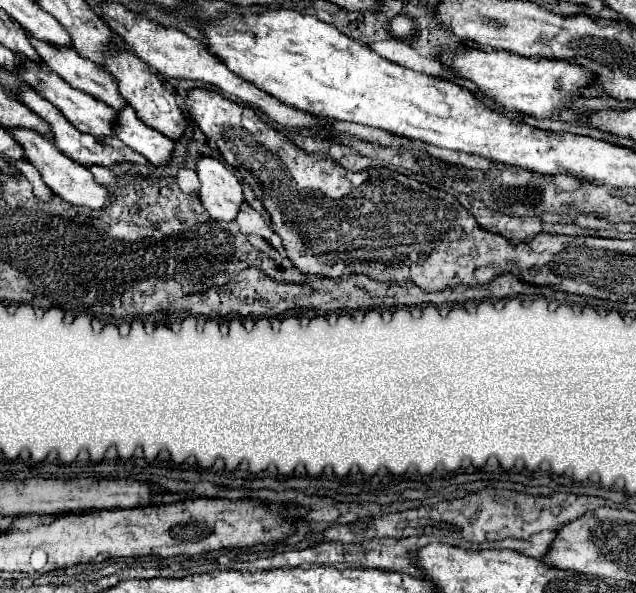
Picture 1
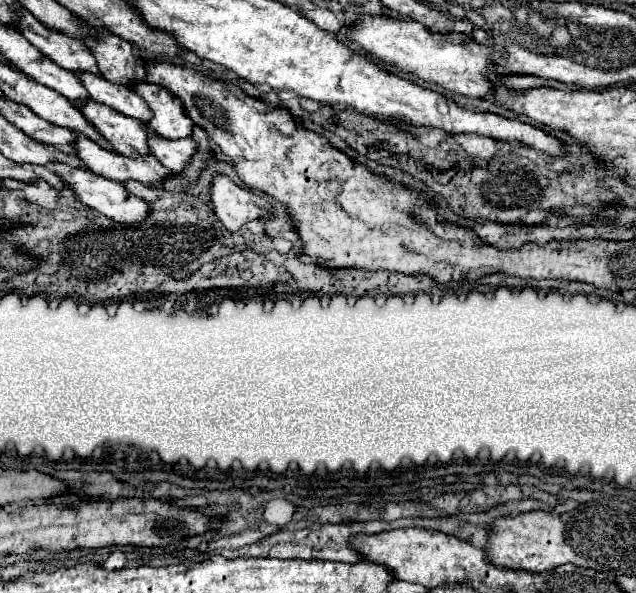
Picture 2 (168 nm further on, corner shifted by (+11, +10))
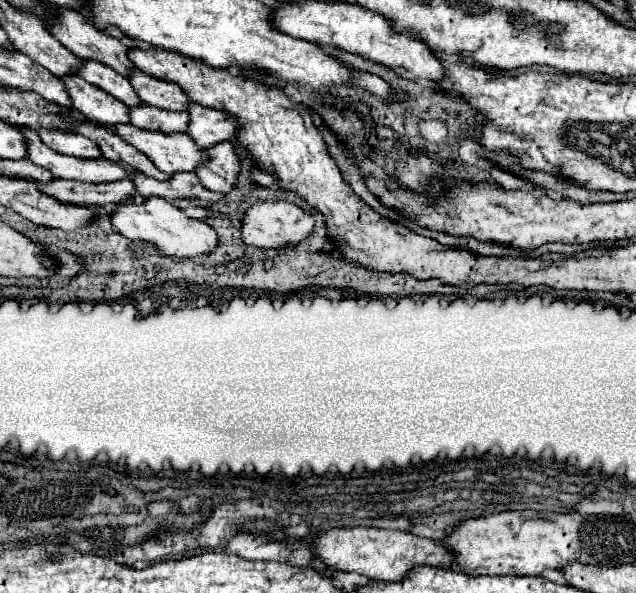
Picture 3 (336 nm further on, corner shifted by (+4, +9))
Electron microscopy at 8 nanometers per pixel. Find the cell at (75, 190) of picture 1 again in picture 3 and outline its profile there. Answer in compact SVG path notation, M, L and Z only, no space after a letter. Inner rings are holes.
M131 197L127 199L127 203L119 203L119 207L115 205L115 209L111 211L111 223L113 229L123 237L149 241L161 251L161 255L171 255L177 259L209 253L217 247L217 235L207 223L187 217L171 201L159 197L147 197L143 199L143 203L137 203L135 197Z

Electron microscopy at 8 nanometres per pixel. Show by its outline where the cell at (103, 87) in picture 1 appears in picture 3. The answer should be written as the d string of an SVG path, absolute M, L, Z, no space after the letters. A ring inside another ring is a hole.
M151 105L129 107L129 119L139 129L163 131L163 133L179 133L187 129L187 113L185 111L165 111Z

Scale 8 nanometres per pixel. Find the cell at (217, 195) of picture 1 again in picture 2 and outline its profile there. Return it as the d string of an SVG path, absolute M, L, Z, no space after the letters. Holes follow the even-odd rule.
M226 176L214 178L212 204L216 216L230 232L238 232L252 220L264 220L272 216L266 196L244 190Z

